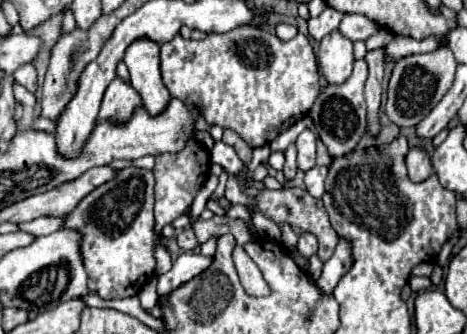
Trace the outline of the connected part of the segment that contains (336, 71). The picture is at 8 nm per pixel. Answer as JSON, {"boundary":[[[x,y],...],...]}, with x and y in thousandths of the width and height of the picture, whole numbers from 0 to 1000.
{"boundary":[[[724,87],[690,111],[681,141],[681,195],[702,249],[732,249],[749,231],[758,189],[758,129]]]}

